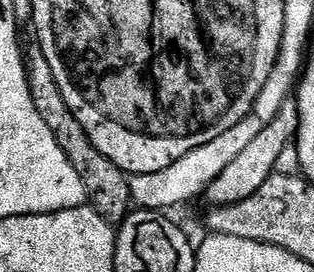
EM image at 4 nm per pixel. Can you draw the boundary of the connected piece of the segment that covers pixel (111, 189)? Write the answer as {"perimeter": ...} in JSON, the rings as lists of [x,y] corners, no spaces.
{"perimeter":[[[32,44],[26,50],[26,65],[28,68],[28,83],[30,84],[30,96],[34,100],[34,108],[38,108],[38,116],[46,120],[46,128],[54,132],[54,140],[58,140],[58,148],[66,152],[66,160],[74,164],[74,169],[78,171],[78,176],[82,176],[82,184],[86,184],[87,205],[102,216],[102,220],[113,224],[119,224],[128,217],[134,206],[134,186],[129,175],[118,168],[94,144],[90,144],[90,136],[86,136],[86,128],[74,120],[74,112],[62,100],[62,92],[58,92],[58,80],[54,80],[54,72],[50,69],[50,64],[46,61],[46,56],[38,44]]]}

